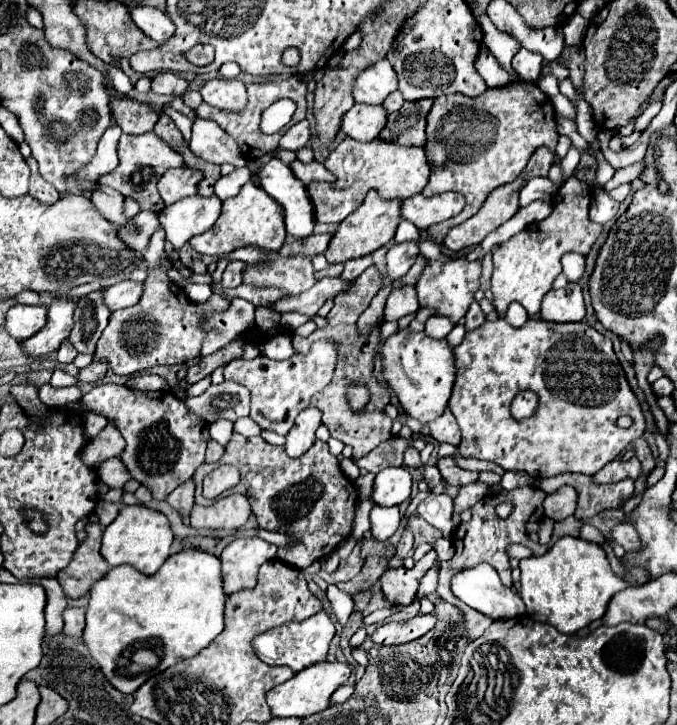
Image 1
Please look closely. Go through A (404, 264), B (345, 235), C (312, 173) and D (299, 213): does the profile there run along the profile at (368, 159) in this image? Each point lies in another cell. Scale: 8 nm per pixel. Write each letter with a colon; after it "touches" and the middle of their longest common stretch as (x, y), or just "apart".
A: apart
B: touches (363, 200)
C: touches (325, 181)
D: touches (311, 202)

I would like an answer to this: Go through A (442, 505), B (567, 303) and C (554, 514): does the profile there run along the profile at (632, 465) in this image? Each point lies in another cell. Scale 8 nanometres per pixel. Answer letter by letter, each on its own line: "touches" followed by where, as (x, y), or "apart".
A: apart
B: apart
C: apart

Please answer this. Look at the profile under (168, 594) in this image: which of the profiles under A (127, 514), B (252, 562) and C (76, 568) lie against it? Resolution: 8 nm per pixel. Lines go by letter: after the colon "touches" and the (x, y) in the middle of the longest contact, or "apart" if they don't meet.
A: touches (140, 571)
B: touches (221, 577)
C: touches (97, 581)

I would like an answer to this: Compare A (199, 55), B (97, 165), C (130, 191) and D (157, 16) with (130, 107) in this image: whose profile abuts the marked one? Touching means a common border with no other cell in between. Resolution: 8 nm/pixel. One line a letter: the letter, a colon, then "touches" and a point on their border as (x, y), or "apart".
A: apart
B: touches (118, 125)
C: touches (137, 134)
D: apart

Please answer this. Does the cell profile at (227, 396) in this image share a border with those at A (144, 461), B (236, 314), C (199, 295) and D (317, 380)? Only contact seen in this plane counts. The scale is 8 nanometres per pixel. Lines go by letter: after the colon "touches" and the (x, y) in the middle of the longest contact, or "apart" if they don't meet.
A: touches (195, 413)
B: apart
C: apart
D: touches (247, 389)

